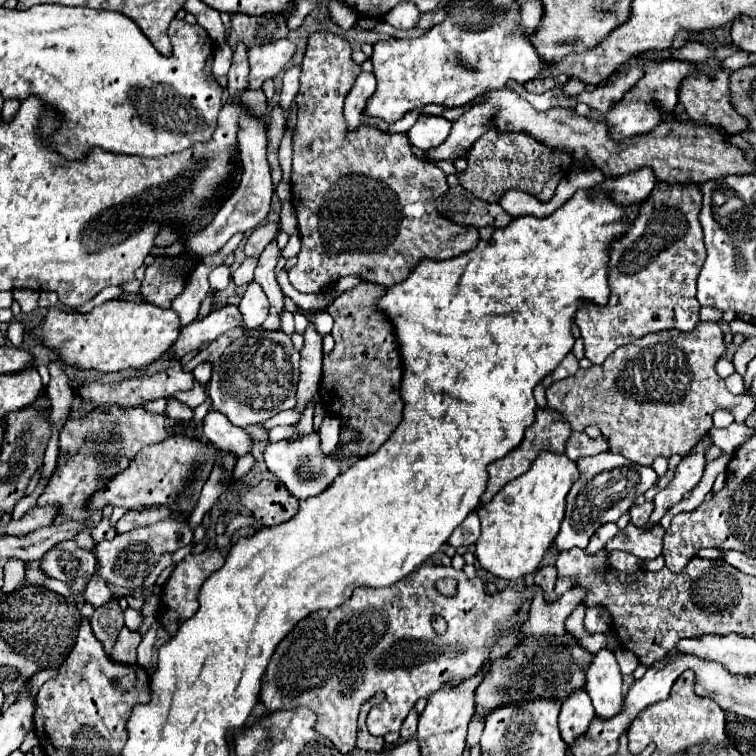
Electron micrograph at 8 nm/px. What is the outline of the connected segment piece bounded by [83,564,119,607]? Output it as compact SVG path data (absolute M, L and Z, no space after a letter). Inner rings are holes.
M96 564L95 573L93 577L87 581L85 585L85 593L83 593L85 601L91 603L93 607L101 607L101 605L107 605L109 601L119 601L119 595L115 595L107 583L99 577L99 565Z

